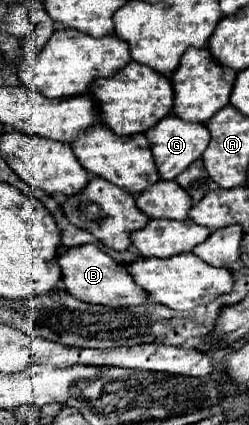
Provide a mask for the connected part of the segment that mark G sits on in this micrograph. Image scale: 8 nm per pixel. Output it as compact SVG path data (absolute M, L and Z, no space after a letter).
M175 115L163 117L163 121L159 121L159 125L155 125L155 127L151 127L145 135L149 139L155 167L159 171L161 179L175 179L181 171L185 171L193 161L197 161L203 155L203 151L207 149L207 141L209 141L209 133L203 123L179 121L179 117L175 117Z

